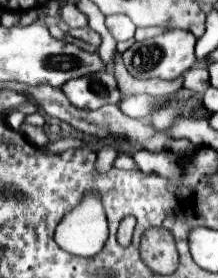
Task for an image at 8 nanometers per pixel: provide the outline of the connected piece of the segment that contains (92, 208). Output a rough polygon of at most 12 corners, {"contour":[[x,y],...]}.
{"contour":[[88,195],[62,219],[56,243],[92,257],[104,247],[106,215]]}

